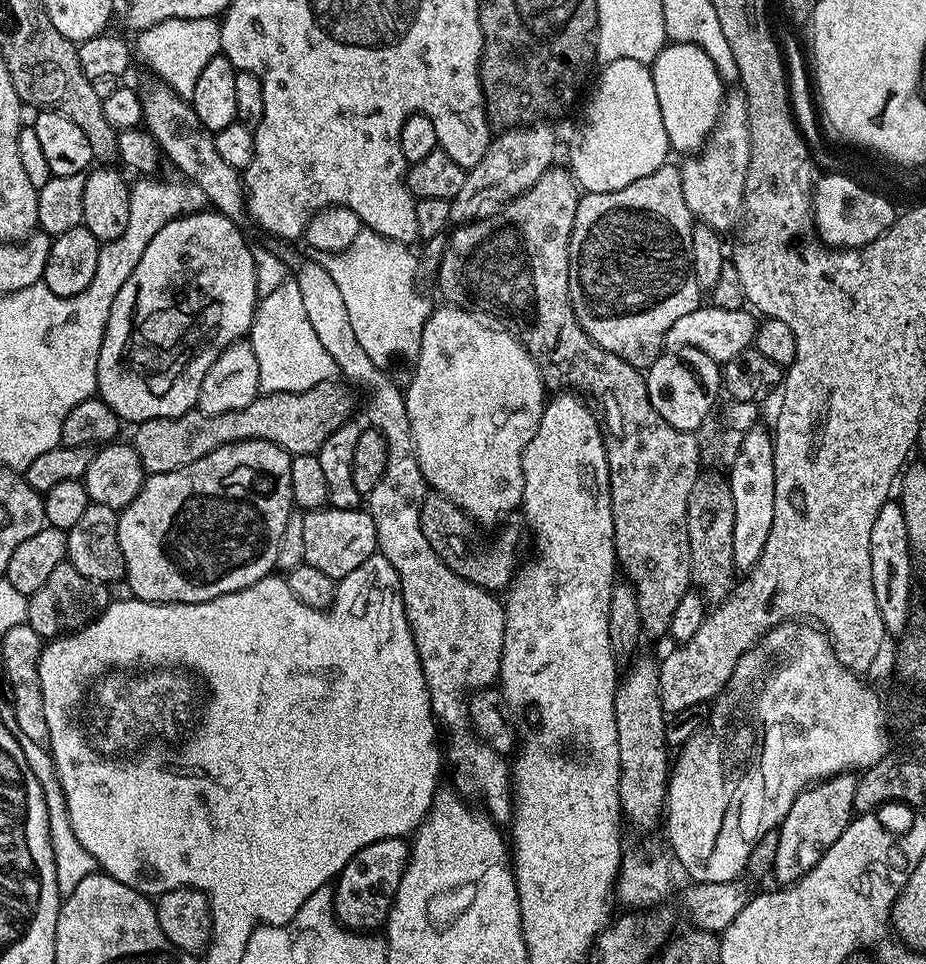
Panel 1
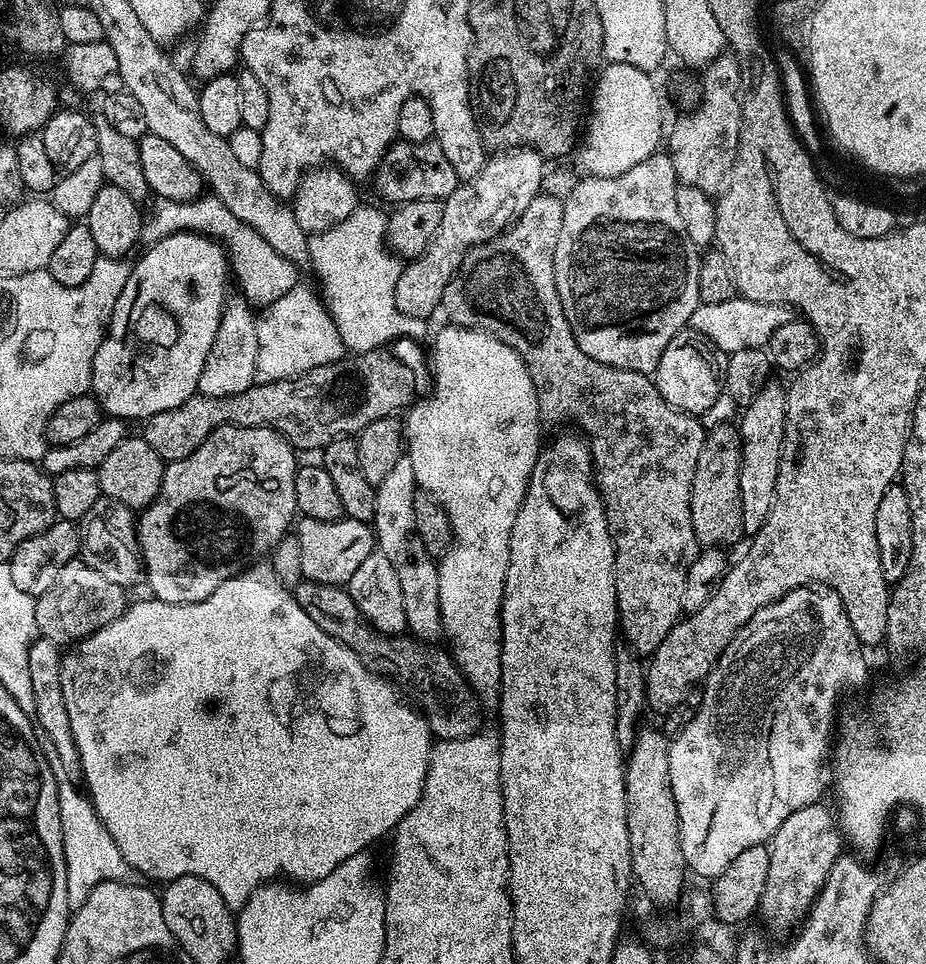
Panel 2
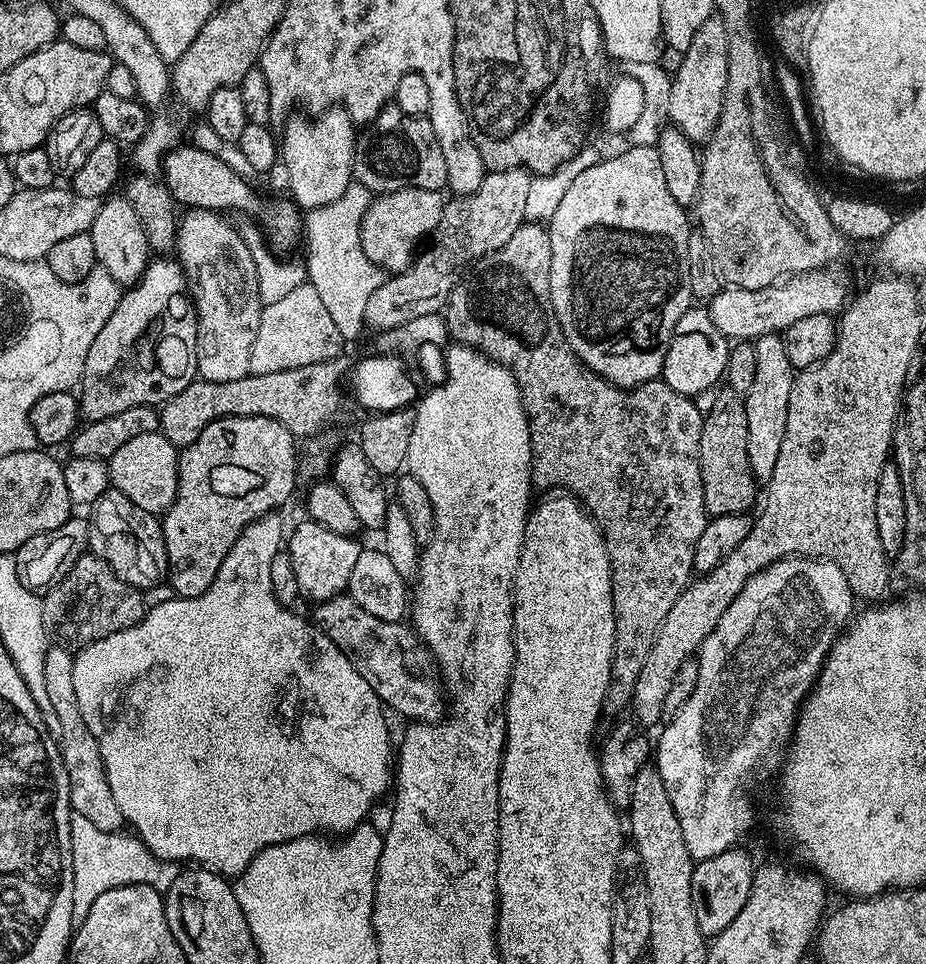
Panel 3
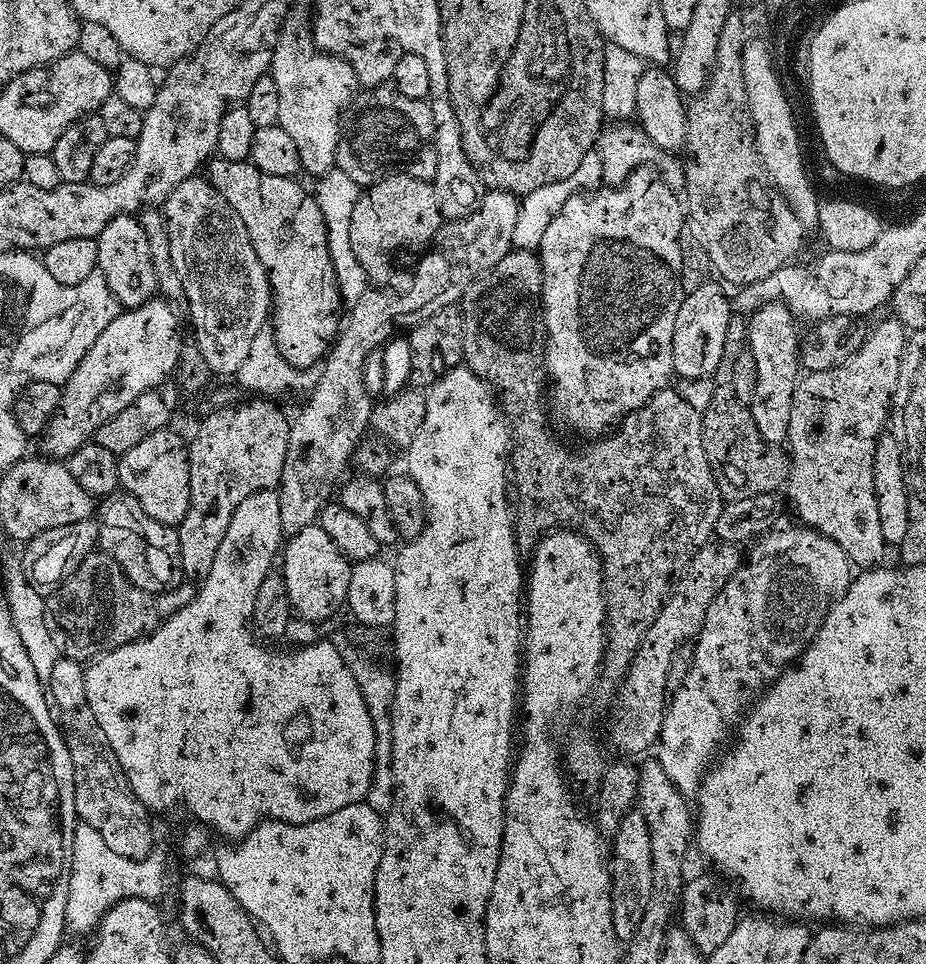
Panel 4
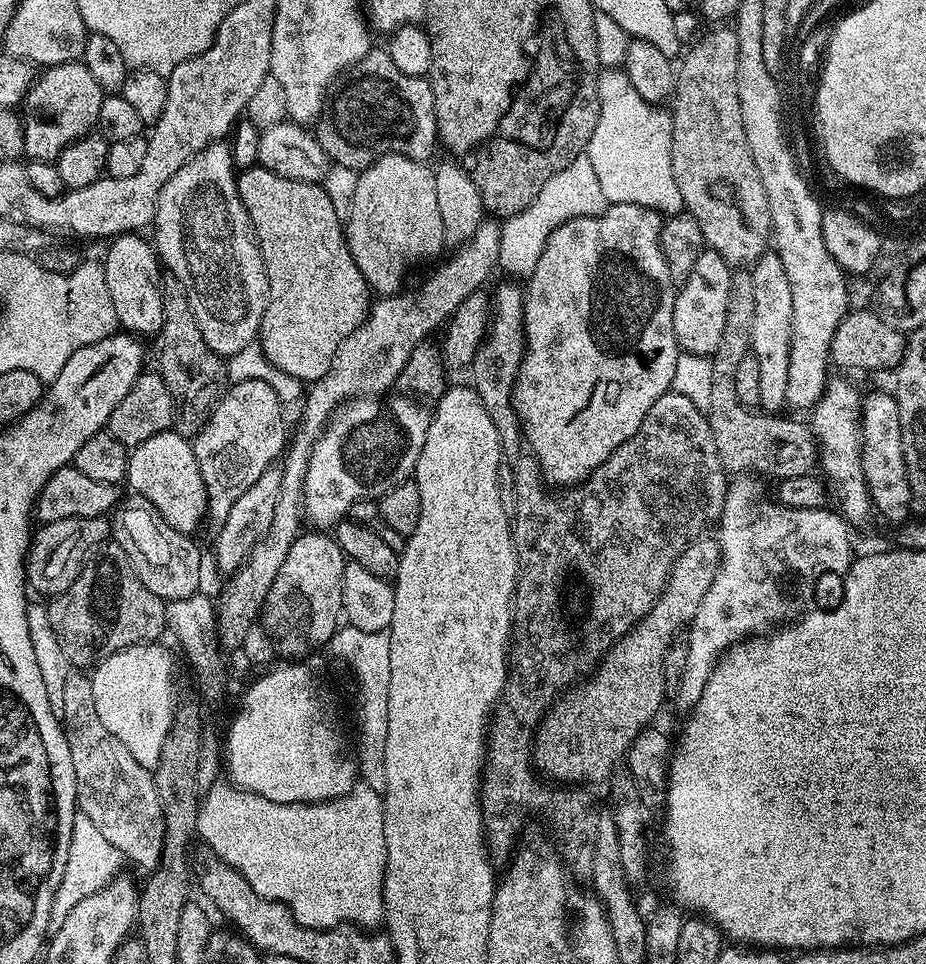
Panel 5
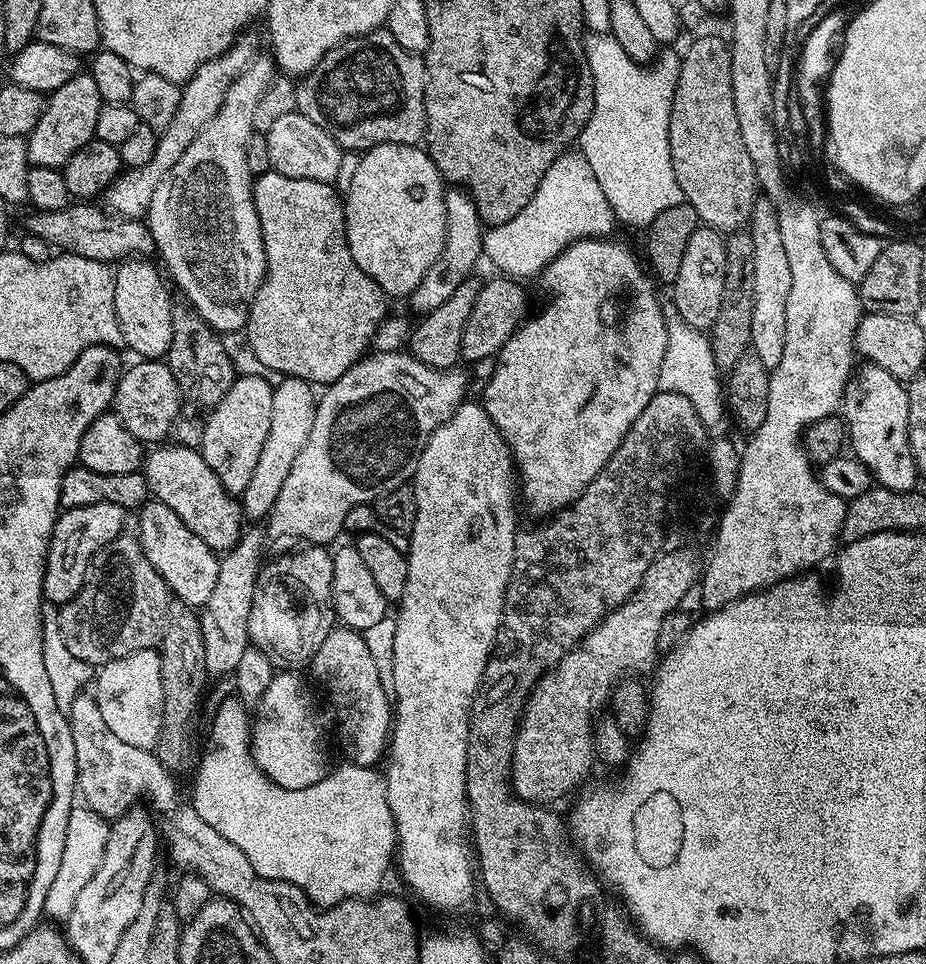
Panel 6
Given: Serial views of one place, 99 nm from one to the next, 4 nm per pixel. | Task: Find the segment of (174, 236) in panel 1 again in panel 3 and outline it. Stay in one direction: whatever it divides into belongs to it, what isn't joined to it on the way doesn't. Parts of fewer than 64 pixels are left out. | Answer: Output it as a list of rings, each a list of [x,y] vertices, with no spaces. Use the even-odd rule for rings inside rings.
[[[153,259],[140,281],[121,295],[114,314],[110,314],[110,322],[102,326],[98,338],[94,338],[94,346],[90,346],[84,379],[78,385],[81,417],[85,421],[101,420],[110,418],[110,414],[122,414],[130,406],[162,406],[174,394],[182,394],[197,376],[196,305],[192,302],[188,280],[175,259]]]

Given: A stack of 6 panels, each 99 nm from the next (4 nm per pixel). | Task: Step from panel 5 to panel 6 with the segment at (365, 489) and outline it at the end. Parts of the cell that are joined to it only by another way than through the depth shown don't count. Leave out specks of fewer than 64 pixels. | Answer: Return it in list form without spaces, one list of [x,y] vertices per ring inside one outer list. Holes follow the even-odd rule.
[[[397,350],[395,352],[376,352],[365,355],[363,360],[359,360],[342,378],[338,378],[330,385],[327,385],[319,393],[316,401],[316,413],[314,414],[314,426],[310,426],[310,438],[306,438],[306,446],[298,450],[298,458],[294,458],[294,466],[290,466],[290,474],[286,474],[286,482],[282,482],[282,490],[278,490],[276,501],[272,503],[271,509],[266,517],[266,540],[273,553],[283,554],[299,549],[301,546],[328,546],[331,540],[339,532],[345,531],[344,523],[346,514],[354,510],[354,506],[372,504],[379,496],[384,496],[390,490],[398,486],[409,483],[416,474],[416,467],[422,458],[422,450],[426,450],[426,442],[454,414],[454,410],[459,404],[465,403],[464,391],[468,388],[468,380],[460,373],[460,370],[449,370],[446,368],[431,368],[416,360],[407,351]]]

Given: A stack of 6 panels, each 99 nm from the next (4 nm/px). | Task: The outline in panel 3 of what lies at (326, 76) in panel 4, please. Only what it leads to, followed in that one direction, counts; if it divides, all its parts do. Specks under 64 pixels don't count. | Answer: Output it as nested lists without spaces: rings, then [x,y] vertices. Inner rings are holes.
[[[342,106],[325,108],[323,112],[308,119],[312,120],[289,119],[283,125],[285,126],[284,140],[282,136],[282,168],[284,164],[284,172],[288,175],[288,188],[292,191],[291,199],[301,210],[328,206],[332,202],[337,202],[338,198],[346,193],[347,188],[354,183],[352,162],[356,158],[358,139],[357,127],[353,124],[350,114]]]

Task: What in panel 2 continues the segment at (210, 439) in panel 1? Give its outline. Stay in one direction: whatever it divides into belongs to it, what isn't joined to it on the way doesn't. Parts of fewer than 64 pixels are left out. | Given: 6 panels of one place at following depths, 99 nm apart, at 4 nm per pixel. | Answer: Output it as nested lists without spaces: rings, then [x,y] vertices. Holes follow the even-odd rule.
[[[379,350],[345,355],[342,362],[343,365],[348,365],[348,368],[340,380],[334,380],[338,370],[337,365],[328,364],[320,365],[289,380],[254,383],[246,390],[242,390],[242,394],[226,398],[199,394],[191,396],[186,398],[186,402],[182,402],[182,406],[174,406],[174,410],[162,410],[162,414],[154,414],[143,421],[142,435],[146,442],[150,442],[150,446],[154,446],[154,450],[165,462],[181,460],[194,454],[194,450],[198,450],[198,446],[206,442],[211,432],[227,424],[247,428],[273,428],[277,434],[285,436],[288,443],[297,450],[303,448],[323,450],[339,436],[355,437],[363,428],[370,426],[370,422],[399,413],[399,408],[407,409],[417,399],[415,370],[388,352],[390,351]]]

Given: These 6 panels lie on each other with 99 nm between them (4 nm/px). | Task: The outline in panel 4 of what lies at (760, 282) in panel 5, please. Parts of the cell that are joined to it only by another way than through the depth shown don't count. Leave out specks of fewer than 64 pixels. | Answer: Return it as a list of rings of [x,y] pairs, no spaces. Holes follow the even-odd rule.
[[[771,300],[769,304],[764,304],[757,308],[750,316],[750,351],[754,358],[754,370],[758,370],[758,382],[754,382],[754,398],[751,402],[752,417],[754,418],[754,426],[758,426],[758,434],[762,434],[762,438],[766,443],[773,446],[780,446],[788,439],[788,427],[790,426],[790,406],[794,398],[794,390],[796,389],[796,381],[801,379],[802,365],[800,362],[800,346],[802,343],[801,333],[796,333],[796,324],[798,325],[797,317],[792,315],[792,312],[787,306],[780,303],[778,300]]]

